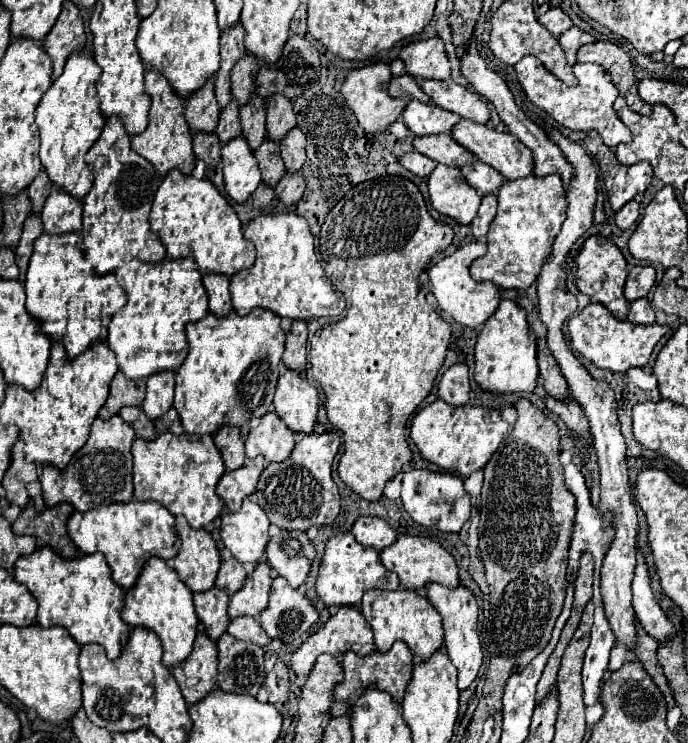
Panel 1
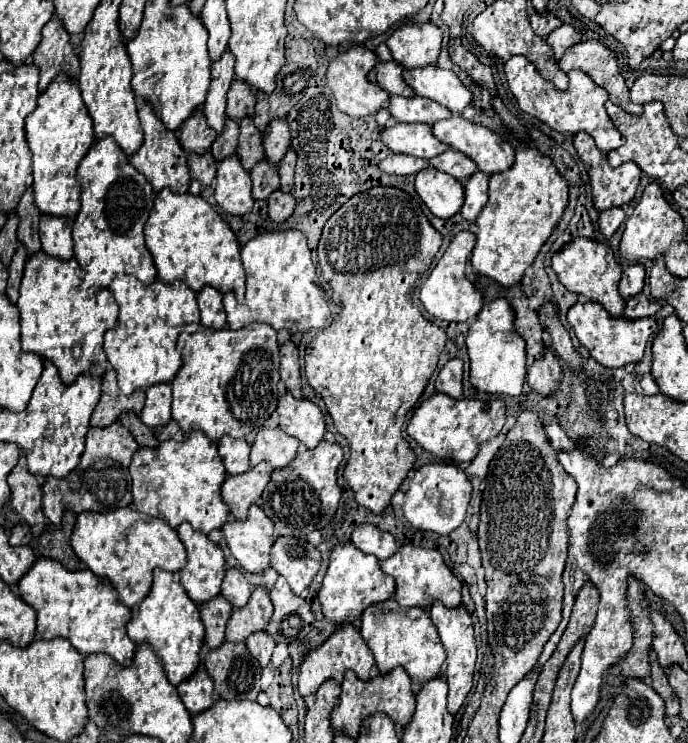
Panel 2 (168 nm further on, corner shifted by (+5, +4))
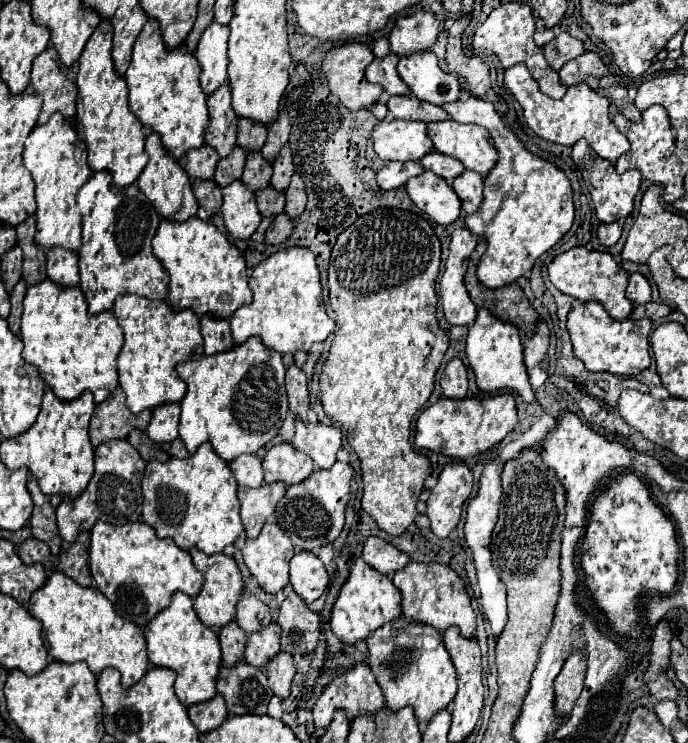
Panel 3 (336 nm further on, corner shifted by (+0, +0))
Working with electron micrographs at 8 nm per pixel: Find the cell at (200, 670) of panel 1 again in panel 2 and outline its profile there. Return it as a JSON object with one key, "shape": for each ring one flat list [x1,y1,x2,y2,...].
{"shape":[[198,666,198,670,186,682,178,684,176,688,190,714,198,714,214,702,214,698,212,698,214,684,212,684,206,668,202,668,202,666]]}

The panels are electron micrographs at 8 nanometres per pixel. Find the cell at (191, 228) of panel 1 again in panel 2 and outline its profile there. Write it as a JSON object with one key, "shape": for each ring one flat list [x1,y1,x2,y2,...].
{"shape":[[170,188,160,190,144,226,144,234,160,280,184,280,196,292,204,284,210,284,220,292,234,290,238,298,244,296,246,274,240,260,238,238,202,196,174,194]]}

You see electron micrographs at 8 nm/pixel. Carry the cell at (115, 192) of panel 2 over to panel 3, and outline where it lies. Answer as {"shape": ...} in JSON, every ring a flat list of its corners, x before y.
{"shape":[[95,172,87,184,77,192,77,206,81,212,81,226,83,226,83,248,79,252,79,270,81,270,81,284,83,296,89,304,91,314,101,314,105,310,113,310,113,302,121,294,137,294,147,300,165,300,167,298,167,284,169,276,163,264,151,252,151,240,157,232,161,222,159,214,155,212,153,204,143,196,137,186,115,188,111,186,109,172]]}

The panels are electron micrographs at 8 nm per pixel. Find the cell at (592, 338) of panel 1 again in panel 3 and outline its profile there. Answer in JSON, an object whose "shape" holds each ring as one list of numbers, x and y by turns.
{"shape":[[575,302,567,316,567,332,573,344,573,354,591,372,611,372,619,376,637,376,651,364,649,334,651,320,615,320,599,302]]}

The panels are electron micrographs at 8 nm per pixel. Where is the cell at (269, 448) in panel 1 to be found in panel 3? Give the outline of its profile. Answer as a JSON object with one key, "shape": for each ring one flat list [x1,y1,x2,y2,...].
{"shape":[[277,444,267,452,267,456,263,460,263,468,265,468,267,484,293,480,293,482,283,482,283,484,291,486,291,484,299,484,299,482,307,480,307,476,311,476,313,460,307,454,295,450,291,444]]}

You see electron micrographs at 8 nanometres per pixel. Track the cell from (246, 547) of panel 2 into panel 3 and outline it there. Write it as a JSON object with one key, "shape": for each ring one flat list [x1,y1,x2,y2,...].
{"shape":[[269,520,255,540,247,540,243,558,249,572,267,594,277,594,289,584,289,560,295,548,285,532]]}

